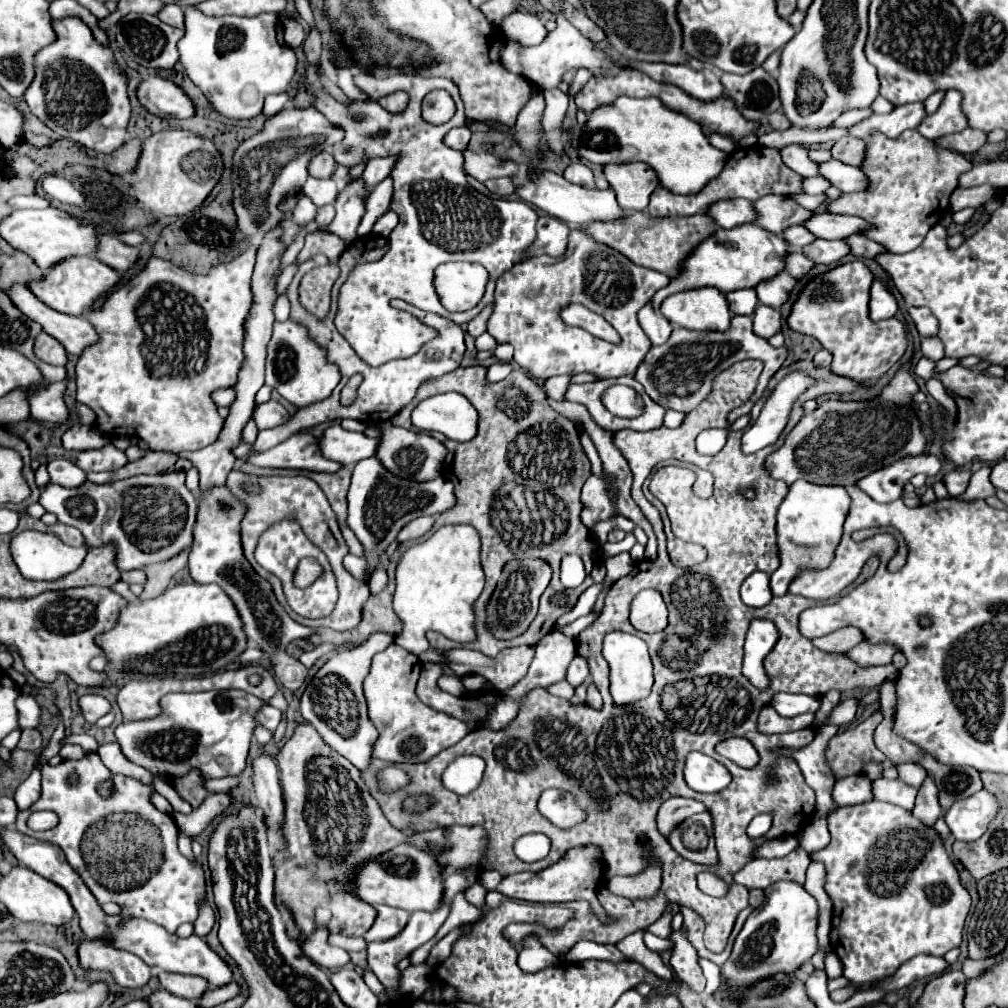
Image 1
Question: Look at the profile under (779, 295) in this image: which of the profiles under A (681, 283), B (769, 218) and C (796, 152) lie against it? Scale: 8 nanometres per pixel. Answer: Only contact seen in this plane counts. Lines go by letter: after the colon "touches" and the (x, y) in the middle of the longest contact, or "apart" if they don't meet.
A: touches (768, 279)
B: apart
C: apart

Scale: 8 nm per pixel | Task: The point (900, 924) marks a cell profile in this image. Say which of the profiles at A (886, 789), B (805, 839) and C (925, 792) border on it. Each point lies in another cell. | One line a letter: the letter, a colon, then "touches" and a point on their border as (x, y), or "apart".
A: touches (893, 803)
B: touches (827, 844)
C: touches (919, 820)

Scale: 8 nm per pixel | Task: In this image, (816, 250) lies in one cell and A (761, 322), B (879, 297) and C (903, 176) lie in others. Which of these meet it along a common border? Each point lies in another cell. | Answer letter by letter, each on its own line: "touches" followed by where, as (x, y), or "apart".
A: apart
B: apart
C: apart

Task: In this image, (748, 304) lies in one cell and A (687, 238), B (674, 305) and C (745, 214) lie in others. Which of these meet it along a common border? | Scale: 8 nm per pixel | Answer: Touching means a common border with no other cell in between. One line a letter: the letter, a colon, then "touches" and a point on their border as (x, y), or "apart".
A: apart
B: touches (728, 305)
C: apart

